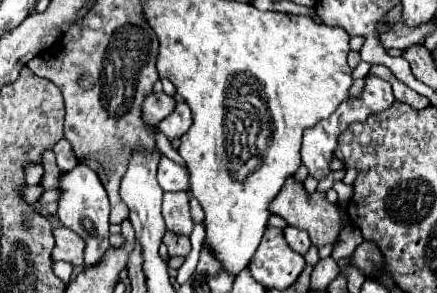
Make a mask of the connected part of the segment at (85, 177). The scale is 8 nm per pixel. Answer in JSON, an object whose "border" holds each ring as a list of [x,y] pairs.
{"border":[[[77,164],[75,170],[69,174],[63,174],[59,178],[59,220],[63,226],[73,230],[85,240],[85,268],[97,264],[103,254],[109,248],[109,198],[105,188],[101,186],[99,176],[87,166],[87,164]]]}

